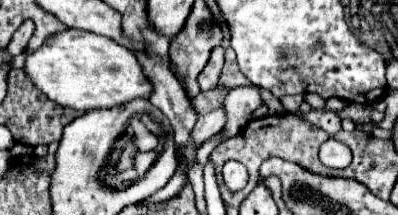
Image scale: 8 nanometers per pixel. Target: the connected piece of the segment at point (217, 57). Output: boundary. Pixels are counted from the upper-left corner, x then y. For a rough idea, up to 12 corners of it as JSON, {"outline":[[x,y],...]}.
{"outline":[[213,48],[199,76],[201,92],[217,88],[225,60],[223,48]]}

